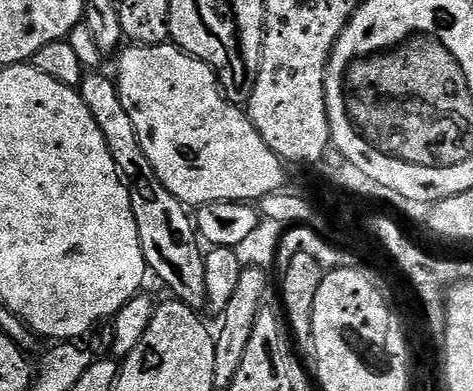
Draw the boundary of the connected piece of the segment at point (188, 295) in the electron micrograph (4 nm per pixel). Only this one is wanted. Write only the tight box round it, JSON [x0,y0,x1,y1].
[77,70,206,310]

